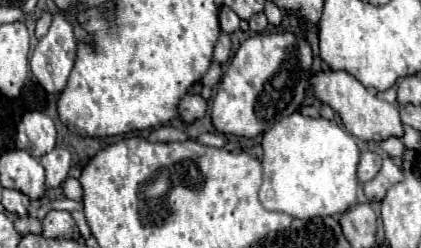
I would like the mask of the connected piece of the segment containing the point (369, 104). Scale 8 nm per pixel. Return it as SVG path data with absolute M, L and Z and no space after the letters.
M322 72L310 78L310 86L314 88L314 96L328 104L334 112L340 114L346 130L360 140L366 142L382 142L386 138L402 138L404 126L400 122L398 106L380 100L376 94L370 94L356 78L348 72Z

